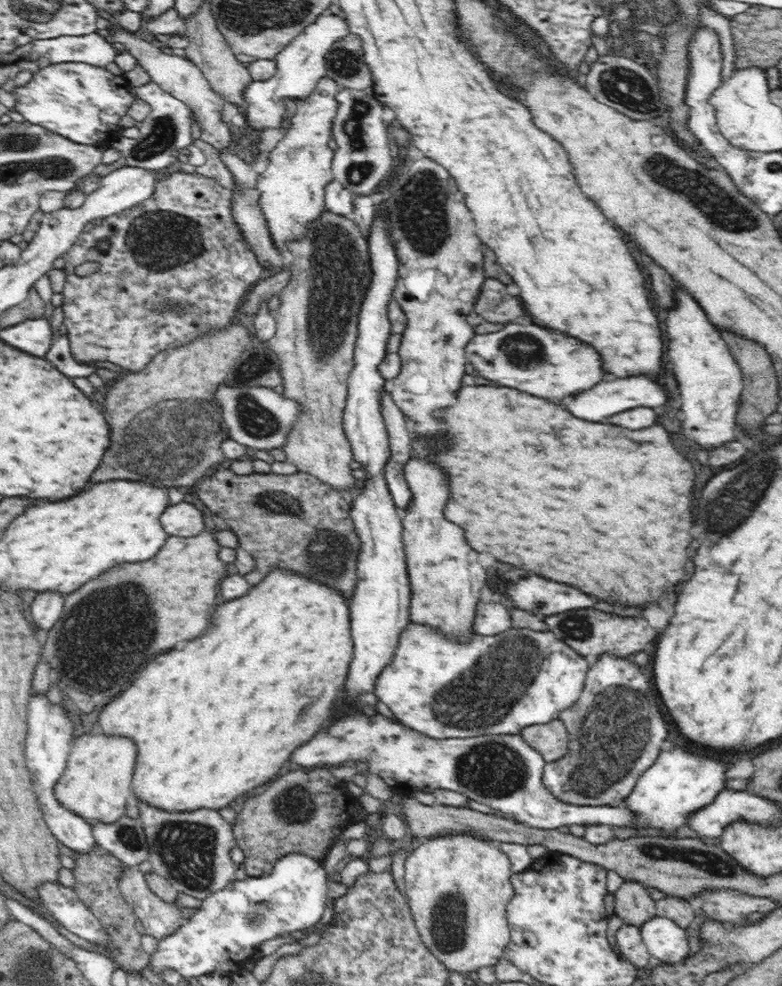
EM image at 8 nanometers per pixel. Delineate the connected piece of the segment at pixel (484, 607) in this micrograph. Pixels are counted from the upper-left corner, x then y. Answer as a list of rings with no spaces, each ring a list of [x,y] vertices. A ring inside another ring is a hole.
[[[479,601],[474,616],[473,632],[484,636],[494,636],[511,627],[509,610],[499,602]]]

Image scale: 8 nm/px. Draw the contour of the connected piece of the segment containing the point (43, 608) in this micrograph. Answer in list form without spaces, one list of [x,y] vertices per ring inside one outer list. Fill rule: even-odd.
[[[42,592],[36,596],[36,600],[30,606],[32,623],[36,630],[48,630],[62,616],[64,608],[64,594],[60,592]]]

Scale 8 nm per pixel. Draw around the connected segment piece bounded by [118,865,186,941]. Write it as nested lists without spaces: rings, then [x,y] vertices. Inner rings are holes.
[[[126,867],[120,874],[119,892],[134,910],[137,920],[144,926],[146,935],[162,940],[174,934],[186,921],[172,903],[154,895],[145,880],[145,874],[136,868]]]

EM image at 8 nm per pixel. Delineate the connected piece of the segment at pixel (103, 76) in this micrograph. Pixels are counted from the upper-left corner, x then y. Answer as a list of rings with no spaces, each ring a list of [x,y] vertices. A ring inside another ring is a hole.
[[[62,62],[46,66],[33,74],[24,86],[13,90],[16,100],[14,110],[20,112],[29,123],[46,128],[78,144],[94,145],[119,138],[122,128],[118,122],[126,116],[134,102],[131,85],[123,75],[114,75],[105,68],[82,62]]]

